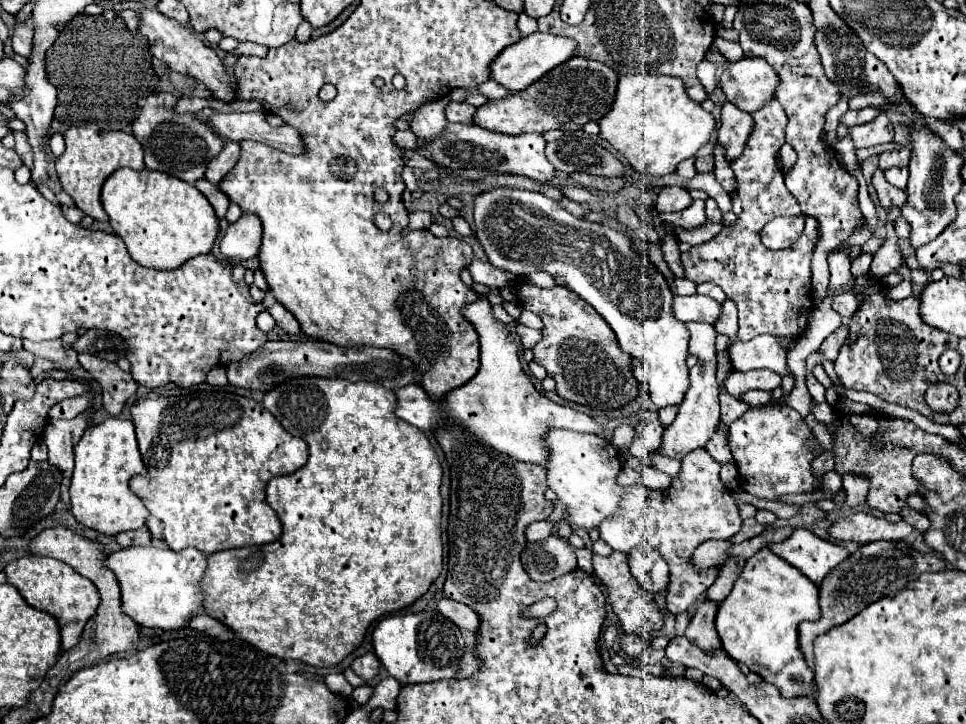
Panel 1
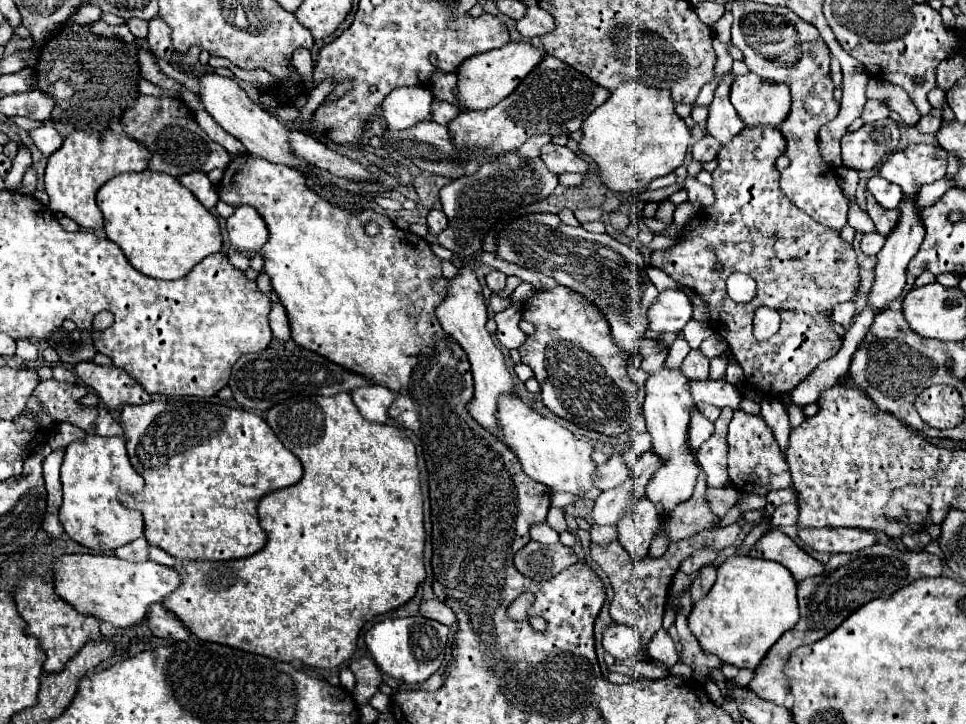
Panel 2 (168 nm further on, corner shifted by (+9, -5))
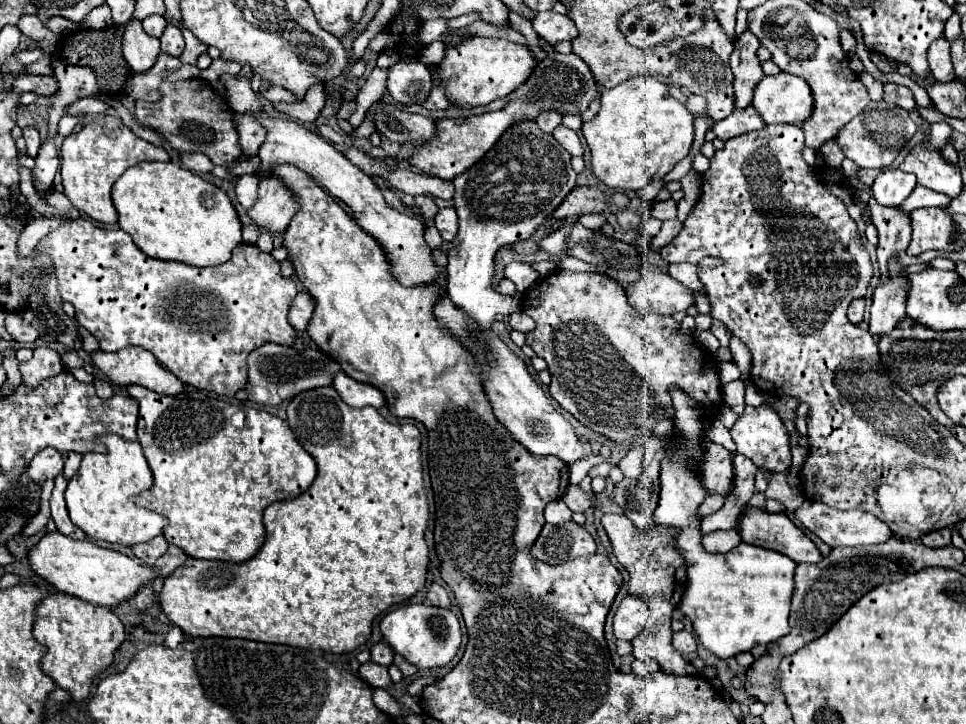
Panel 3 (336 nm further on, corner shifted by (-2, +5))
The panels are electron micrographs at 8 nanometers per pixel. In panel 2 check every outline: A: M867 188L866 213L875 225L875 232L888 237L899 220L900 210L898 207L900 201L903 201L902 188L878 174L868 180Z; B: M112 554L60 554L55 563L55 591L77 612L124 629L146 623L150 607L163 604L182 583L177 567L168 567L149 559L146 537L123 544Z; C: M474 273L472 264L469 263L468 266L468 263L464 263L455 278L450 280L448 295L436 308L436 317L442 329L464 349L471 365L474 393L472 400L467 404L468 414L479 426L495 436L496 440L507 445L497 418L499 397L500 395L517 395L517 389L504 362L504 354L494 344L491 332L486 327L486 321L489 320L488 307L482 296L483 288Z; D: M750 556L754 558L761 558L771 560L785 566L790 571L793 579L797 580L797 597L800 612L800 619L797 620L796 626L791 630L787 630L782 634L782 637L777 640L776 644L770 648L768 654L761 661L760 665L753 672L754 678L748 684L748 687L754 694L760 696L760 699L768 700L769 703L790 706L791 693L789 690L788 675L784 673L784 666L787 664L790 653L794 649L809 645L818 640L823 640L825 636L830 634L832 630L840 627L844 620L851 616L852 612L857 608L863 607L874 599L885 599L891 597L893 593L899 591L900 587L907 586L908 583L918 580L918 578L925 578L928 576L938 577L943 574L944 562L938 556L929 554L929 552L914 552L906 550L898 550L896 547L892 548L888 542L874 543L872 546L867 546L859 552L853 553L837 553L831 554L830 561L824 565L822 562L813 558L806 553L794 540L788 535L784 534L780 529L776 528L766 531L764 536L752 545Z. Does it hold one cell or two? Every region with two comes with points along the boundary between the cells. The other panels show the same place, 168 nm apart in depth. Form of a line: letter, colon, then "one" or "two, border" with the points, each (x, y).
A: two, border (868, 191), (882, 206), (897, 207)
B: two, border (115, 555), (130, 561), (149, 559)
C: one
D: two, border (825, 565), (821, 574), (812, 575), (797, 582)

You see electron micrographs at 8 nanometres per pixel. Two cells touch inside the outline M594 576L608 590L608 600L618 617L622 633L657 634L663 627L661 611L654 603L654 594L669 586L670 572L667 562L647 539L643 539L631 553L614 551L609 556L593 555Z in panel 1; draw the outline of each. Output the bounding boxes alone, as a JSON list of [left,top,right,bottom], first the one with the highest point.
[[628,539,670,594],[593,551,664,634]]

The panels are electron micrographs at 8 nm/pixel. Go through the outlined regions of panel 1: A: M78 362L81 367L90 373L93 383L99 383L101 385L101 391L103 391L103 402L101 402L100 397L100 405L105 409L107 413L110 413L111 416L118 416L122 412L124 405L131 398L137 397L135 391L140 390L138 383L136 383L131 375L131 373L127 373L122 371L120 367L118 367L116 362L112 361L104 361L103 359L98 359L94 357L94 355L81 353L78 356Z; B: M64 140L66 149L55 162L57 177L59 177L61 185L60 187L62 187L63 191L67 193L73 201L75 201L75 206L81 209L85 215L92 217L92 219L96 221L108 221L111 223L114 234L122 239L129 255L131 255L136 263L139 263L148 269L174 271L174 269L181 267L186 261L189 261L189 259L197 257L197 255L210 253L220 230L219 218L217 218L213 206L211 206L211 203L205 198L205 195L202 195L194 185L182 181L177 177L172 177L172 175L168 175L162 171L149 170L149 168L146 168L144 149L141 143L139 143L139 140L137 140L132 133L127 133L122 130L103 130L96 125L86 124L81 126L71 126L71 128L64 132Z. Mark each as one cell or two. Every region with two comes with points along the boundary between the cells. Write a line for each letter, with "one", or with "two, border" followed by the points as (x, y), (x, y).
A: one
B: two, border (145, 168), (117, 168), (102, 183), (100, 199), (108, 220)

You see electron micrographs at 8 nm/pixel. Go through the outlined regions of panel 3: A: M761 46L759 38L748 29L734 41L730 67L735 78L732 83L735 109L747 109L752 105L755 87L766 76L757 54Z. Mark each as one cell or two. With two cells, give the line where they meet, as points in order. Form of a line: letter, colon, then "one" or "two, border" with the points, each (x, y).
A: one

